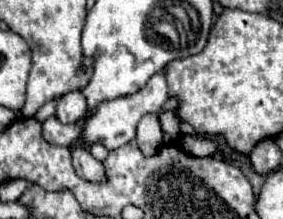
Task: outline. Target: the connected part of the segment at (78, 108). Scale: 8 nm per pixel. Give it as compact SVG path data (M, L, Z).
M75 90L75 92L67 92L67 94L61 96L55 116L63 124L69 124L69 122L81 120L85 114L87 114L87 104L83 100L83 94L79 90Z

